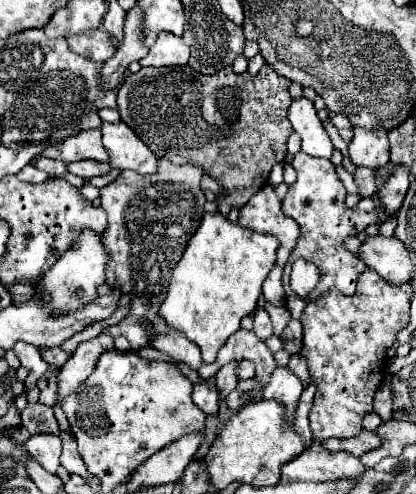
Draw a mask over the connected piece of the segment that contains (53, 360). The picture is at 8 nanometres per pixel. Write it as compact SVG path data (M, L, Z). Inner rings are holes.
M44 348L44 350L42 350L42 358L44 358L50 366L60 368L60 366L64 366L64 362L70 358L70 354L66 354L62 348Z

